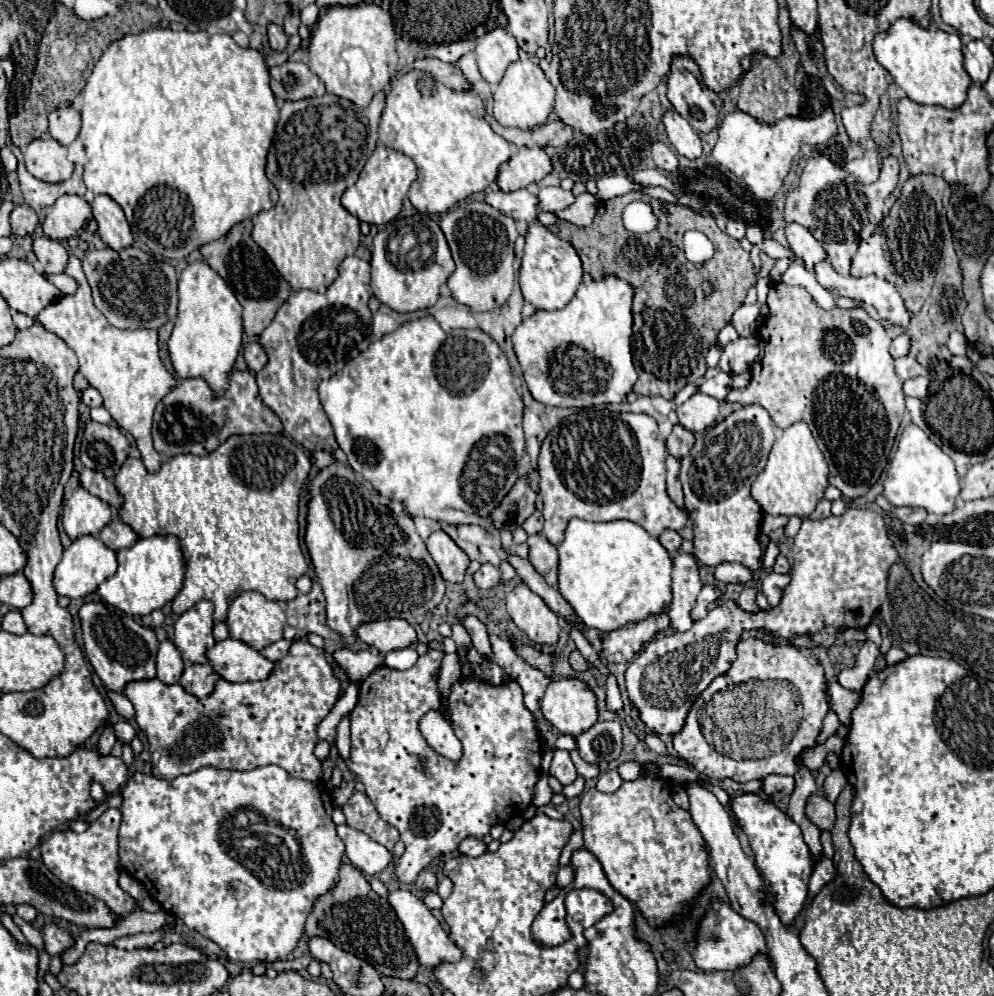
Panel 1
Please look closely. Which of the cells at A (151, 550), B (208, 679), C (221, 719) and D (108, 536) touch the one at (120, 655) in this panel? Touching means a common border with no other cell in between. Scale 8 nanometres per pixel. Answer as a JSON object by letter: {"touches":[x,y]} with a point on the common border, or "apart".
{"A":{"touches":[118,609]},"B":"apart","C":{"touches":[136,682]},"D":"apart"}

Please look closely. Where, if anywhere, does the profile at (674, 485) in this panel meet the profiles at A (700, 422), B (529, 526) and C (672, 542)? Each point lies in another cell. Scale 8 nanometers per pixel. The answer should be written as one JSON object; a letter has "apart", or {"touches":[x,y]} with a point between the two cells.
{"A":"apart","B":"apart","C":"apart"}

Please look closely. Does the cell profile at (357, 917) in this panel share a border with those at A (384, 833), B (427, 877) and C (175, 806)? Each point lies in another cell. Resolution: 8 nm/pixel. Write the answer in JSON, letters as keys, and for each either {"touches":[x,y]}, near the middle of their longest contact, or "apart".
{"A":"apart","B":"apart","C":{"touches":[320,896]}}

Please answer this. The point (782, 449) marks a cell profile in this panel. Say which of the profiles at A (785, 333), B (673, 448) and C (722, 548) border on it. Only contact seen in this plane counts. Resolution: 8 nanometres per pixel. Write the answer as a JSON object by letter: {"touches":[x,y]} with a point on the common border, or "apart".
{"A":{"touches":[815,442]},"B":"apart","C":{"touches":[758,474]}}

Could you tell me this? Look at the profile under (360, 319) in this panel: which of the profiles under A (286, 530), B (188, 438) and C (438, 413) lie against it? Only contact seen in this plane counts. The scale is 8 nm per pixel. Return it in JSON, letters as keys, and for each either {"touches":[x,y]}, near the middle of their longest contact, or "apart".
{"A":{"touches":[296,443]},"B":{"touches":[266,406]},"C":{"touches":[322,406]}}

